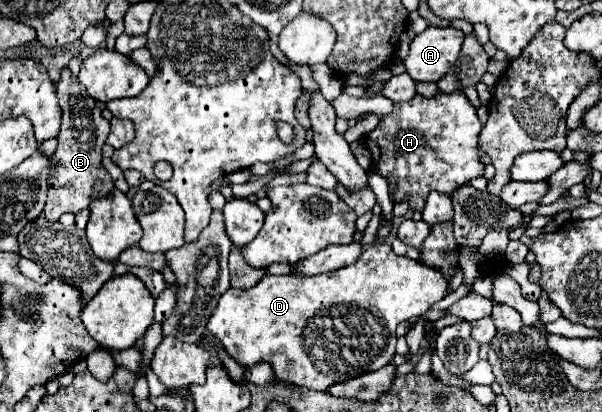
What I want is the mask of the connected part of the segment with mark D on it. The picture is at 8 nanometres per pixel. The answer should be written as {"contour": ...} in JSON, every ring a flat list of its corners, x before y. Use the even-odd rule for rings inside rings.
{"contour":[[376,242,372,246,368,246,360,258,342,268,342,270,334,270,334,272,328,272,328,274,318,274,318,276,310,276,310,278,296,278,296,276,264,276,254,288,250,290,238,290,238,288,228,288,224,294,222,294,222,300,218,302,218,308,214,310,214,314,210,316,208,320,208,332,218,338,224,346,224,350,238,362,238,364,244,364,244,366,252,366,252,364,260,364,260,362,268,362,272,366,274,372,278,372,276,378,280,380,286,380,286,382,296,382,298,384,298,368,310,368,310,376,318,376,318,372,314,372,314,364,318,364,318,360,322,360,322,392,332,386,332,384,338,384,338,382,344,382,344,380,350,380,350,378,356,378,358,374,364,374,364,372,372,372,372,370,378,370,382,366,386,366,392,356,396,354,396,326,402,322,402,320,410,320,410,318,418,318,420,314,424,314,426,310,430,310,430,306,438,300,442,300,444,296,448,296,452,290,450,290,450,284,448,280,444,278,444,274,436,268,430,268,418,260,412,260,408,256,398,256,394,254,392,246,390,244,384,244,384,242]]}

